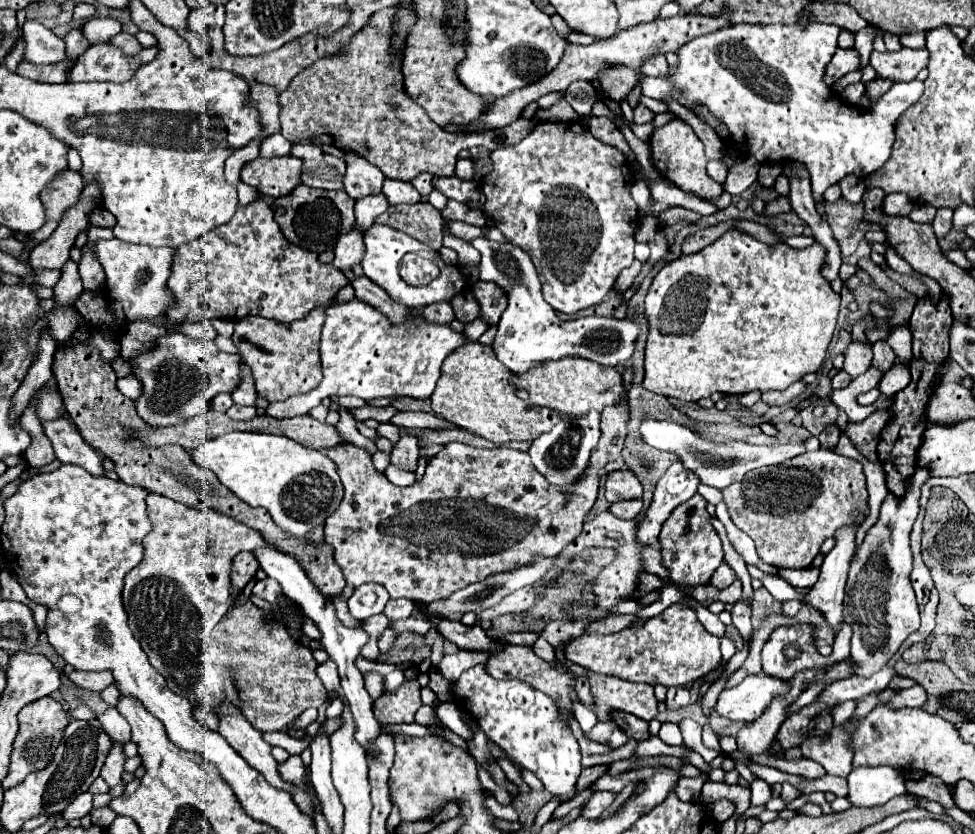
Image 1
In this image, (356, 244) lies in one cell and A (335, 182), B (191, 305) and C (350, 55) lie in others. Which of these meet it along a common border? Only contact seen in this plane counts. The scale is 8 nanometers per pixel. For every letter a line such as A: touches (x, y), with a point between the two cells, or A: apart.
A: apart
B: touches (336, 266)
C: apart

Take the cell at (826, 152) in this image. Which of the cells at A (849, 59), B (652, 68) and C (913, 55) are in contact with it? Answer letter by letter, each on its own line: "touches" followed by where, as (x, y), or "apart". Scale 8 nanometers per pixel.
A: touches (826, 69)
B: touches (658, 76)
C: touches (905, 81)

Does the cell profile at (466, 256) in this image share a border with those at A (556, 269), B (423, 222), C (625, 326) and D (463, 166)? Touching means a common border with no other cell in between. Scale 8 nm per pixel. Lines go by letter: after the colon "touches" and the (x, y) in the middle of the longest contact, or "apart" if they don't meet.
A: apart
B: touches (442, 238)
C: touches (478, 251)
D: apart

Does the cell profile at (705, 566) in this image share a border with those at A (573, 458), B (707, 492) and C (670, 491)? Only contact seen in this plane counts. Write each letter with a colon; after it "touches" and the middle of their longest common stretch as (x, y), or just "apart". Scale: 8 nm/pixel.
A: apart
B: touches (702, 496)
C: touches (670, 514)

